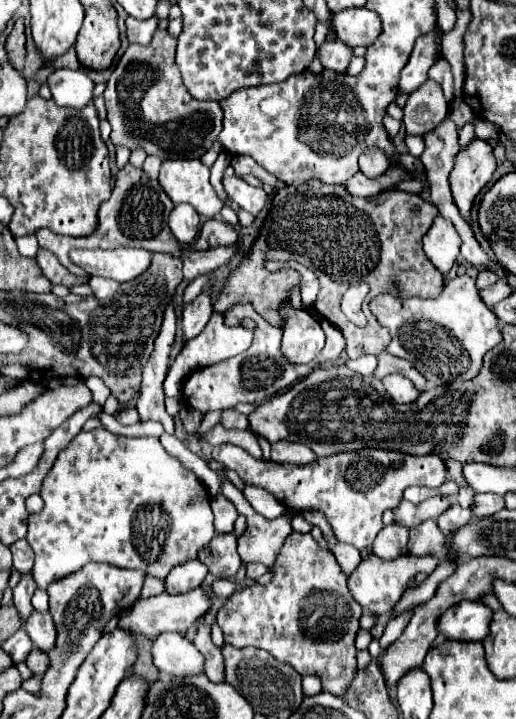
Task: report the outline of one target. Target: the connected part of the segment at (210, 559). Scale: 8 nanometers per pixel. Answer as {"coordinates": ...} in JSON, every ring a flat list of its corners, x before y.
{"coordinates":[[216,534,208,546,198,554,198,560,204,562,216,578,232,578,242,566,242,560,236,550,234,534]]}

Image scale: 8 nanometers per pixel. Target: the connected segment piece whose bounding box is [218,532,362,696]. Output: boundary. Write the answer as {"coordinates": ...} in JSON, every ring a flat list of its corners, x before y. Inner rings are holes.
{"coordinates":[[292,532,276,556,272,566,272,580,268,584,250,584,234,592,220,608,218,624,224,632,224,642,236,648,254,646,268,650,276,660,292,664,298,674,318,676,322,680,322,690,340,696,344,686,348,686,352,680,352,674,356,674,354,638,360,630,358,620,362,616,362,606,352,598,346,580,348,576,342,572,332,552,320,550,310,534]]}

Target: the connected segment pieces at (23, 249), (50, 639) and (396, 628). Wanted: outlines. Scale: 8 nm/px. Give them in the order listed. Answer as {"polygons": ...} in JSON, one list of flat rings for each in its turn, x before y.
{"polygons":[[[22,236,22,238,16,238,16,246,18,246,18,252,22,256,28,256,28,258,34,258,36,256,36,250,38,250,38,242,36,242,36,236]],[[32,612,30,618,26,620,24,624,28,636,32,638,34,646,48,652,54,642,56,642,56,628,54,628,54,622,52,622,52,616,50,612]],[[402,612,400,618,394,618,394,620,390,620,390,622,386,624,384,634,382,634,382,638,380,638,380,648,382,648,382,652,402,634,406,622,408,622,408,612]]]}

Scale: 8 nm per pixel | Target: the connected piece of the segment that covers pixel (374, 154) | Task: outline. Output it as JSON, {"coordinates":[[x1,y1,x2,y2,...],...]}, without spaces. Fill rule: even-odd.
{"coordinates":[[366,148,360,154,358,164,360,164,362,174,366,174,368,178,376,178,376,176,384,174,384,170,388,170,390,161,384,150,380,150,380,148]]}

